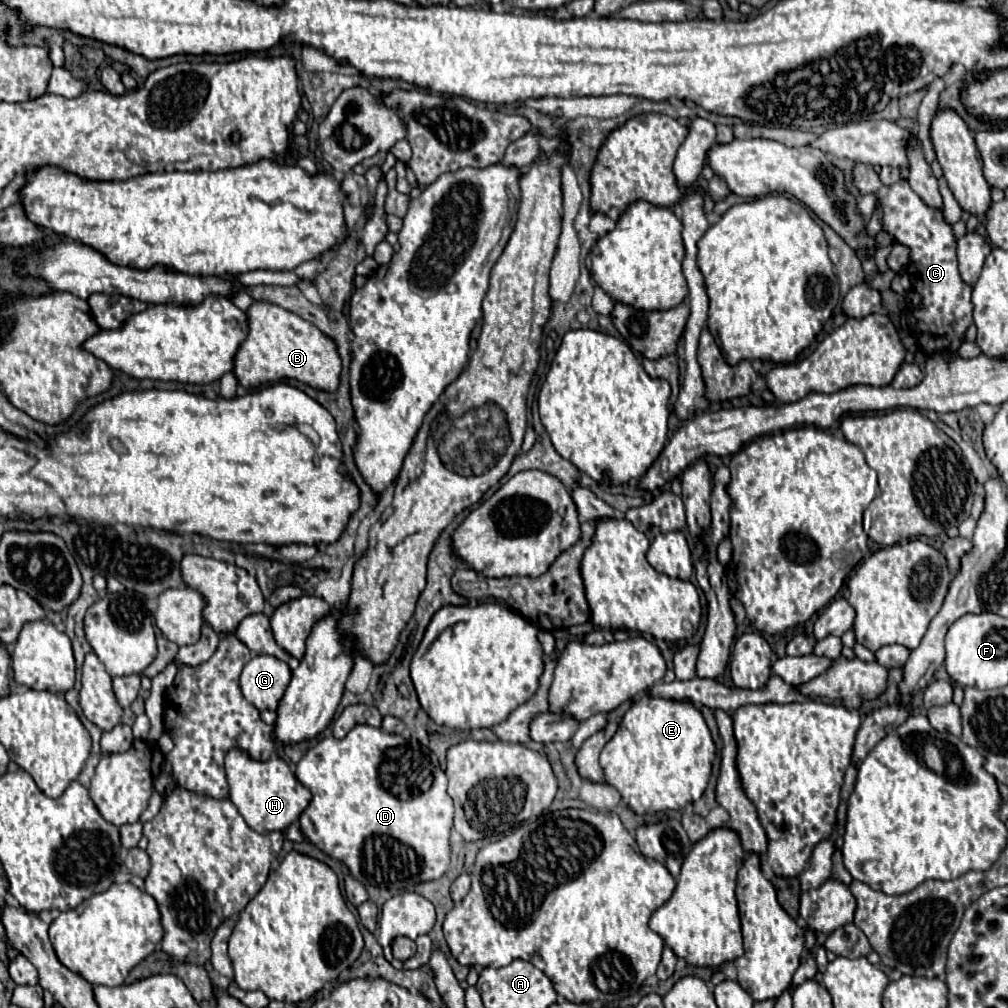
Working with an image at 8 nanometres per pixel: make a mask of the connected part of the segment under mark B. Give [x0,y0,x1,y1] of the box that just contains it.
[233,303,341,391]

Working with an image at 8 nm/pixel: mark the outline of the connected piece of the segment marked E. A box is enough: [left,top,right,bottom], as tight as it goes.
[601,695,715,815]

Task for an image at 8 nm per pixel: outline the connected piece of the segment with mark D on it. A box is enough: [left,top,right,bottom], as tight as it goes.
[295,725,455,893]

